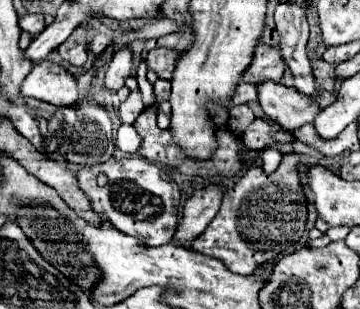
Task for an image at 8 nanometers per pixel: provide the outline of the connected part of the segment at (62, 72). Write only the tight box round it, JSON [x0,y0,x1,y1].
[21,61,79,107]

